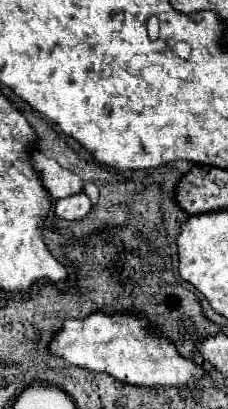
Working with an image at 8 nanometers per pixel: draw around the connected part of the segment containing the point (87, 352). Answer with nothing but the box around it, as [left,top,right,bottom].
[49,313,205,387]

